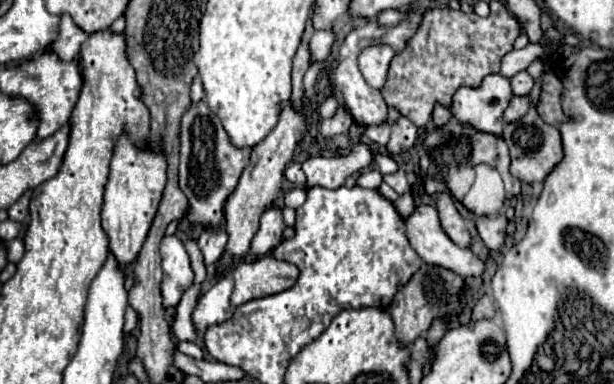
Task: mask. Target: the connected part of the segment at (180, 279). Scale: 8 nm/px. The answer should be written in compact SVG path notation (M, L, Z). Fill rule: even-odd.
M169 235L161 241L161 265L163 265L163 307L177 305L183 291L193 283L193 269L185 245L179 237Z

